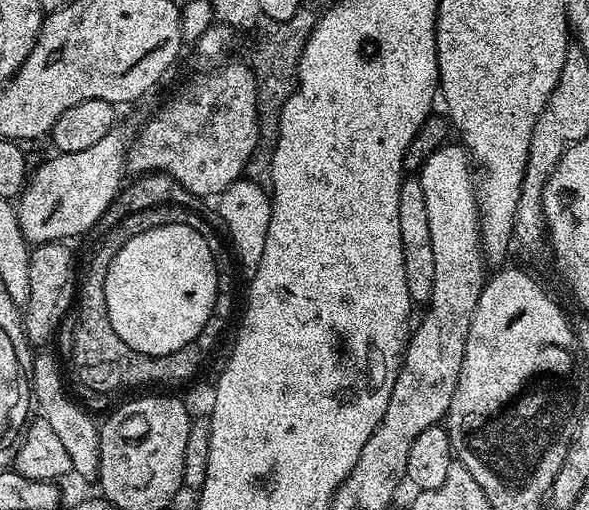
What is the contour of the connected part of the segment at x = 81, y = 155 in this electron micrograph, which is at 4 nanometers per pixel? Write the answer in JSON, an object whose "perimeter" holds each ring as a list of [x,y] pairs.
{"perimeter":[[[113,129],[97,141],[97,145],[89,145],[89,149],[81,149],[77,153],[55,153],[52,159],[47,159],[39,168],[30,172],[27,186],[23,194],[18,196],[17,210],[20,227],[24,237],[31,245],[41,243],[57,243],[72,241],[78,235],[83,235],[92,230],[98,218],[105,213],[110,203],[119,194],[124,186],[123,171],[127,167],[127,152],[129,150],[129,135],[120,129]]]}

